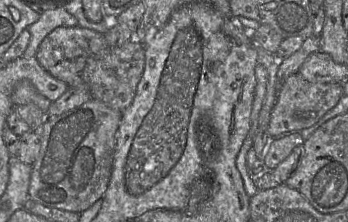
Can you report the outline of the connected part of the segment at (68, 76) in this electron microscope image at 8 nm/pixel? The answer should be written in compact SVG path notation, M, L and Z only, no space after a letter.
M60 26L53 29L40 43L35 58L52 76L64 81L69 87L85 87L92 100L101 101L120 112L131 105L145 67L143 43L135 35L132 40L119 47L111 47L103 34L80 26Z

